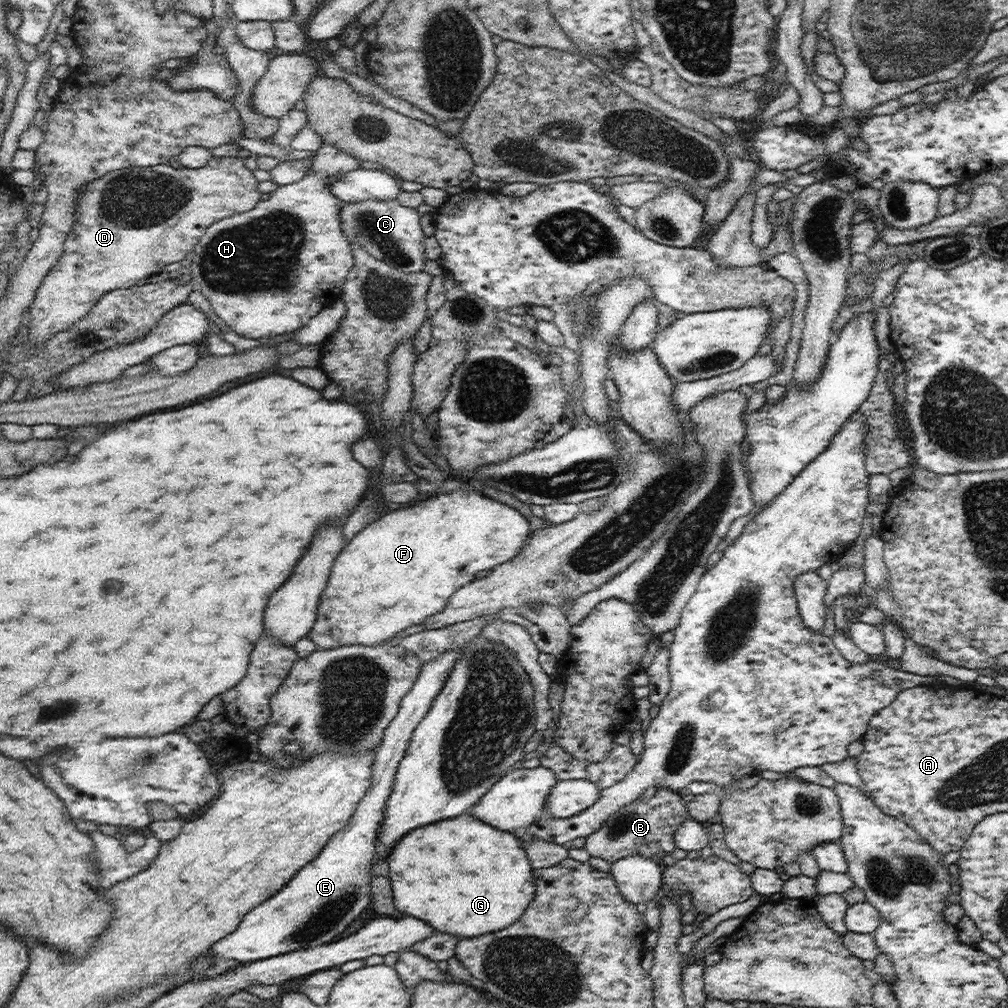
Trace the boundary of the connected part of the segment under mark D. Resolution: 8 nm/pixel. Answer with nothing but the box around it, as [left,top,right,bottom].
[28,155,262,350]

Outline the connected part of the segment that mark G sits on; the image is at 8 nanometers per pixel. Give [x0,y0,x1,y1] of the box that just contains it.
[388,814,535,938]

